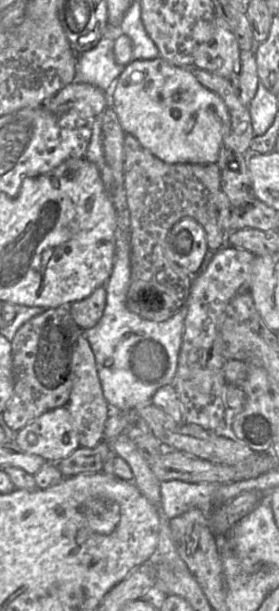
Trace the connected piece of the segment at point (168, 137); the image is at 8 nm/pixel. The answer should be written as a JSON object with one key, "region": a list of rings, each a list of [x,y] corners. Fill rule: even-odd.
{"region":[[[161,57],[132,60],[123,68],[111,91],[105,92],[125,134],[135,137],[158,159],[170,164],[217,164],[221,145],[231,130],[230,114],[223,99],[199,83],[192,68],[175,66]]]}

